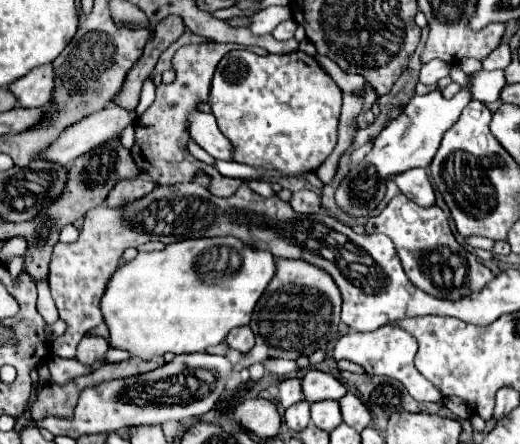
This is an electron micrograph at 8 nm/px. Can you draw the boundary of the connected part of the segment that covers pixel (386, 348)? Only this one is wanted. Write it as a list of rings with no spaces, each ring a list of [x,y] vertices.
[[[395,324],[381,326],[379,330],[373,332],[349,332],[339,338],[333,350],[335,360],[347,358],[355,364],[361,364],[369,374],[381,374],[399,380],[409,390],[409,394],[419,402],[439,402],[443,398],[441,392],[435,390],[435,386],[427,378],[423,378],[415,368],[415,354],[417,354],[415,338]]]

